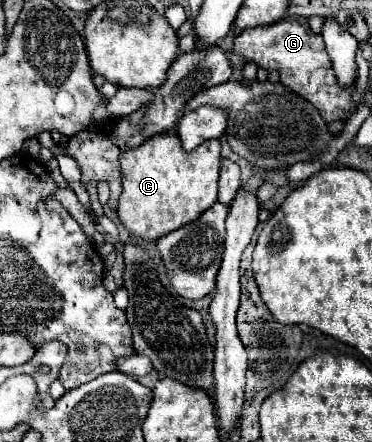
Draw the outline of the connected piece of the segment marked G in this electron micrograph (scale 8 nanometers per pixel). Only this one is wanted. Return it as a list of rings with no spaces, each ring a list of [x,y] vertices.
[[[285,17],[273,25],[243,29],[233,39],[231,53],[239,55],[245,61],[255,61],[257,67],[265,69],[267,73],[277,71],[279,81],[293,93],[313,103],[321,111],[321,117],[325,121],[347,119],[355,111],[355,107],[351,105],[351,89],[337,87],[323,39],[307,27],[305,17]]]

